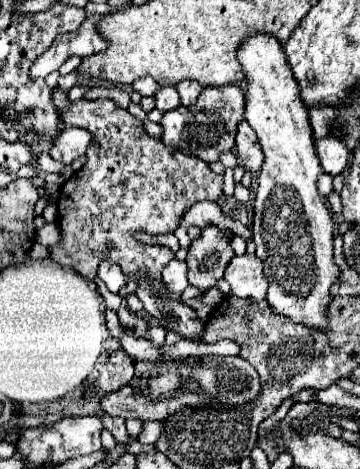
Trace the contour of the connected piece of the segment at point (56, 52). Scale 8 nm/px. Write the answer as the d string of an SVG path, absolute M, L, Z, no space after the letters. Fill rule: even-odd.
M92 16L86 18L78 30L74 32L66 32L62 36L58 36L52 46L40 54L36 58L36 62L30 68L30 80L36 78L46 78L50 72L56 72L68 58L72 56L90 56L90 54L98 54L102 52L108 44L106 40L102 40L102 36L96 30L96 24L102 16Z

